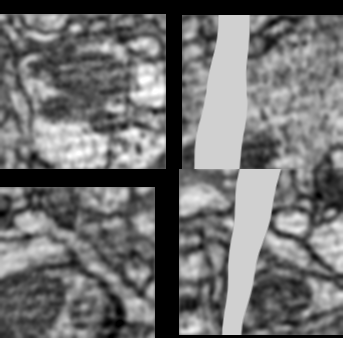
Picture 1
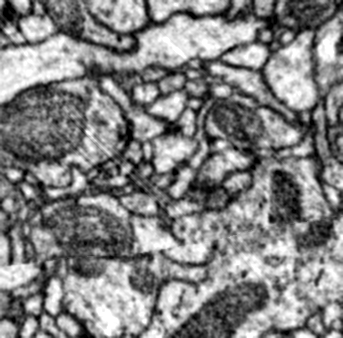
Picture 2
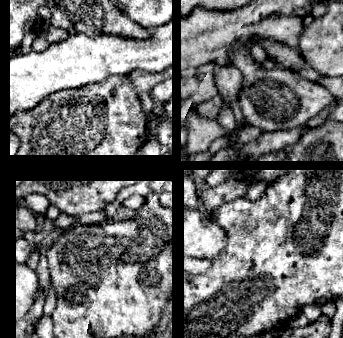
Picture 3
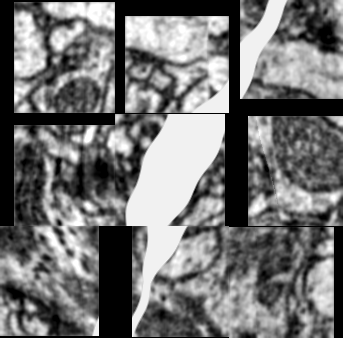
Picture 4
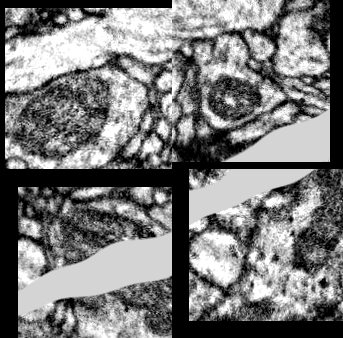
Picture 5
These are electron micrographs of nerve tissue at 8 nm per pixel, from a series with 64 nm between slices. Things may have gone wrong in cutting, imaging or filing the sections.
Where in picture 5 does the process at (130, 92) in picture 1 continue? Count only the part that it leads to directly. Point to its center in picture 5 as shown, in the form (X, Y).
(215, 255)

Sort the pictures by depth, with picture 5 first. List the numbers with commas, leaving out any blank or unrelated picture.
5, 4, 3, 2, 1

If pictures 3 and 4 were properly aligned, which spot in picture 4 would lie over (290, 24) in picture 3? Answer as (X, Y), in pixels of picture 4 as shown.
(65, 31)

